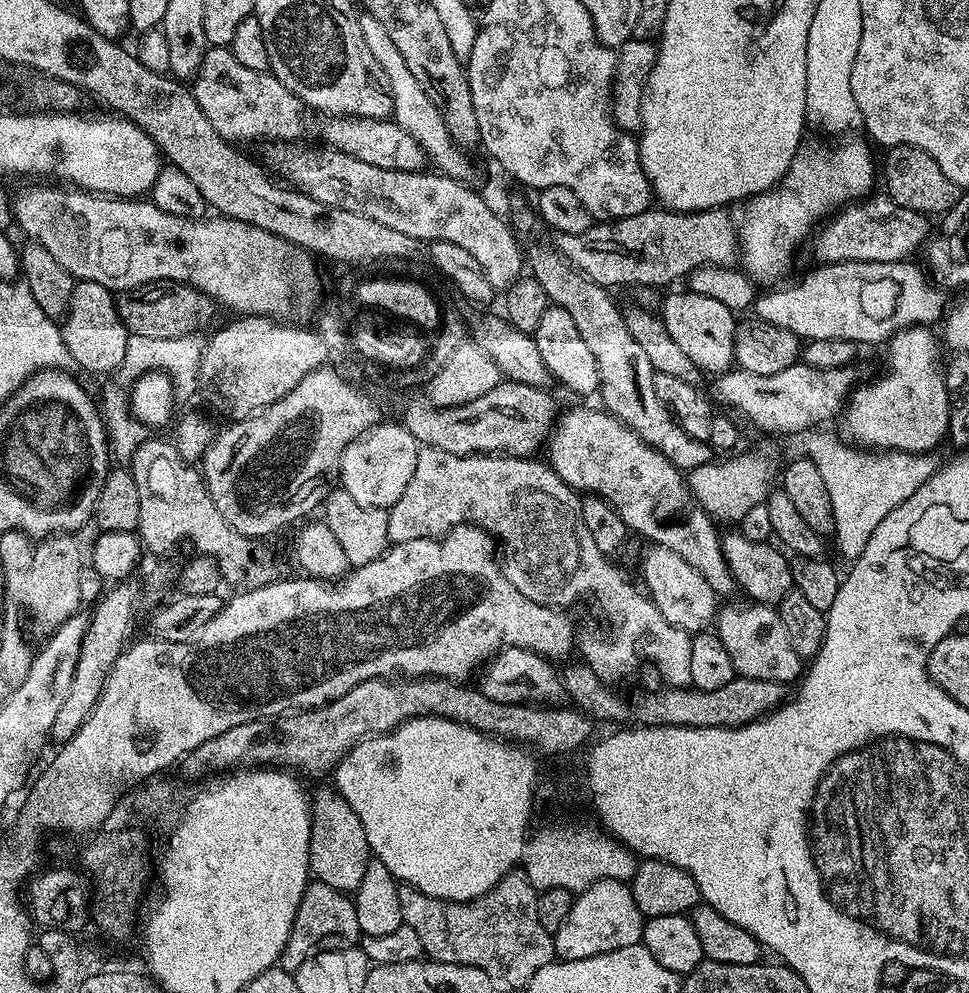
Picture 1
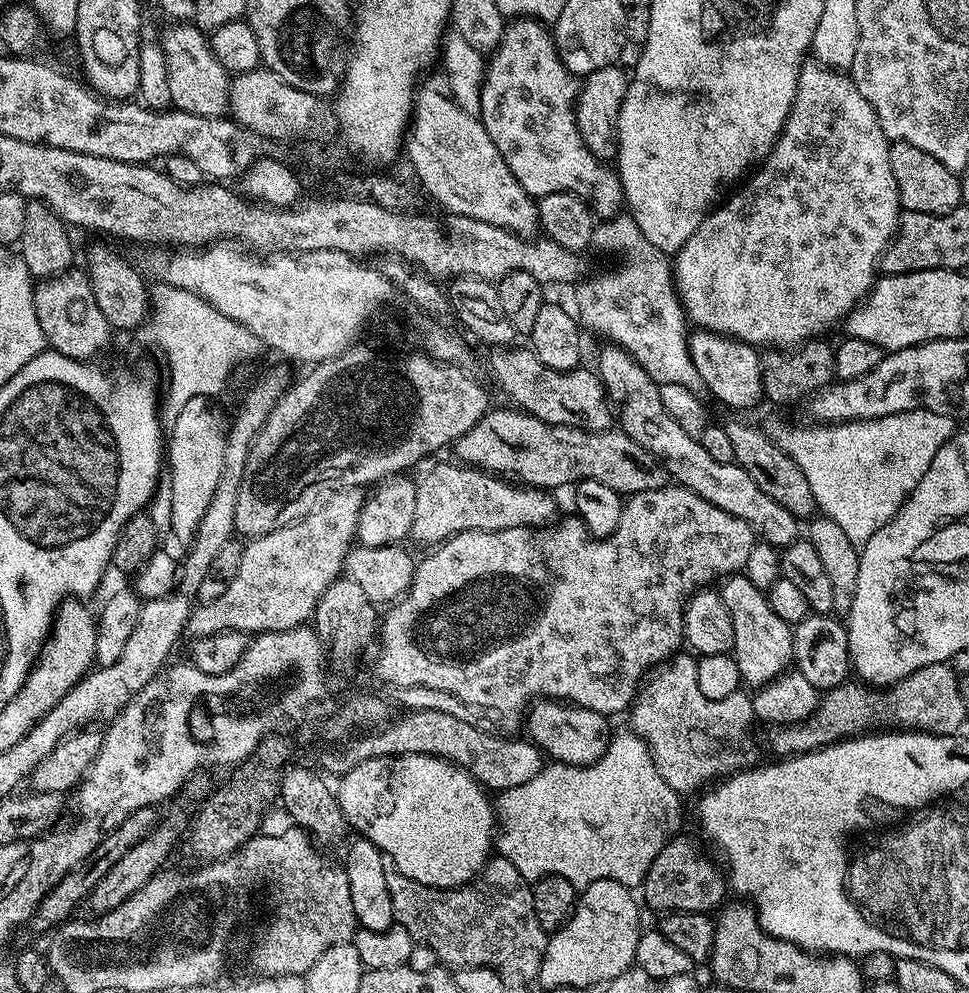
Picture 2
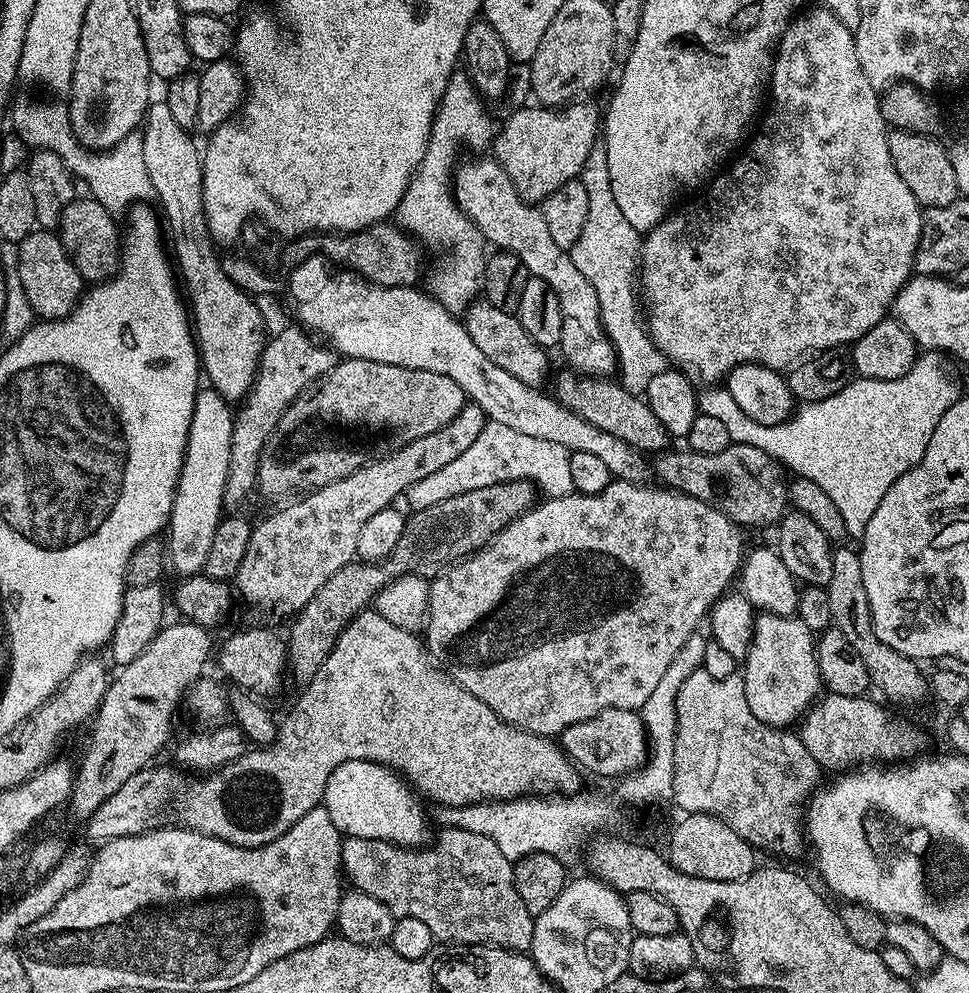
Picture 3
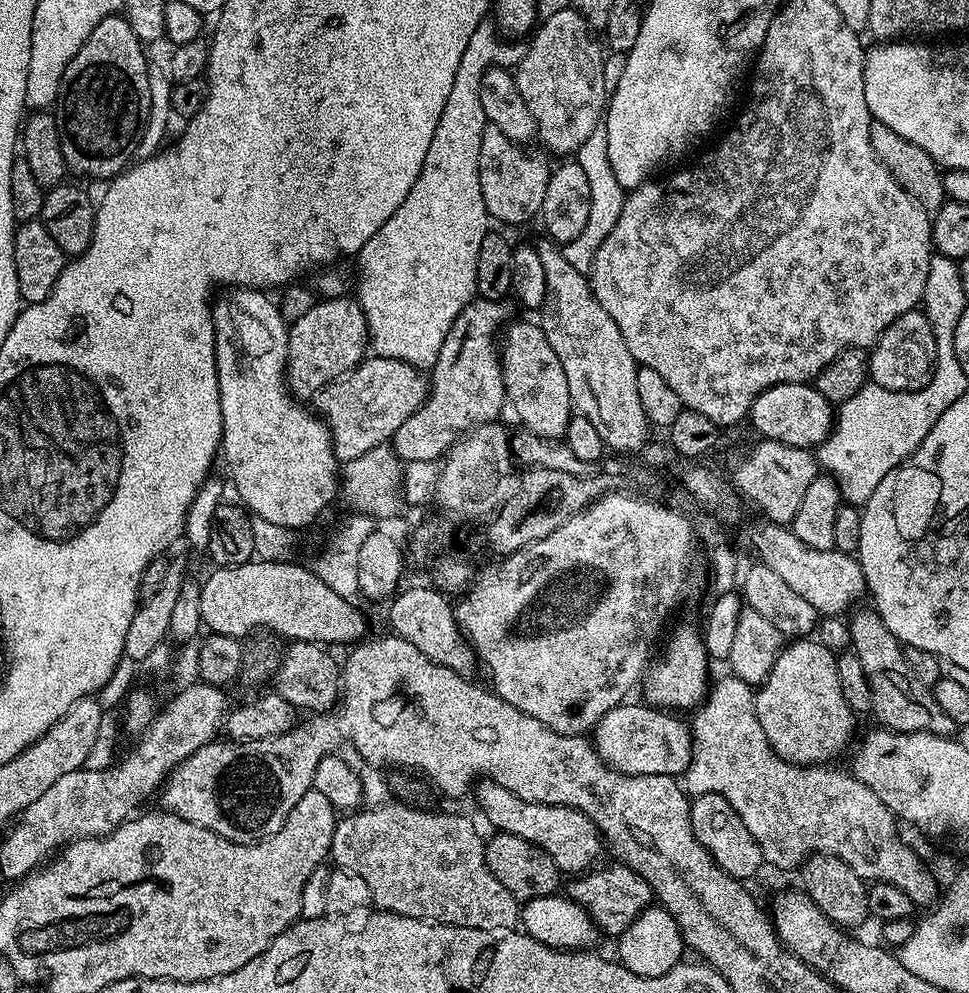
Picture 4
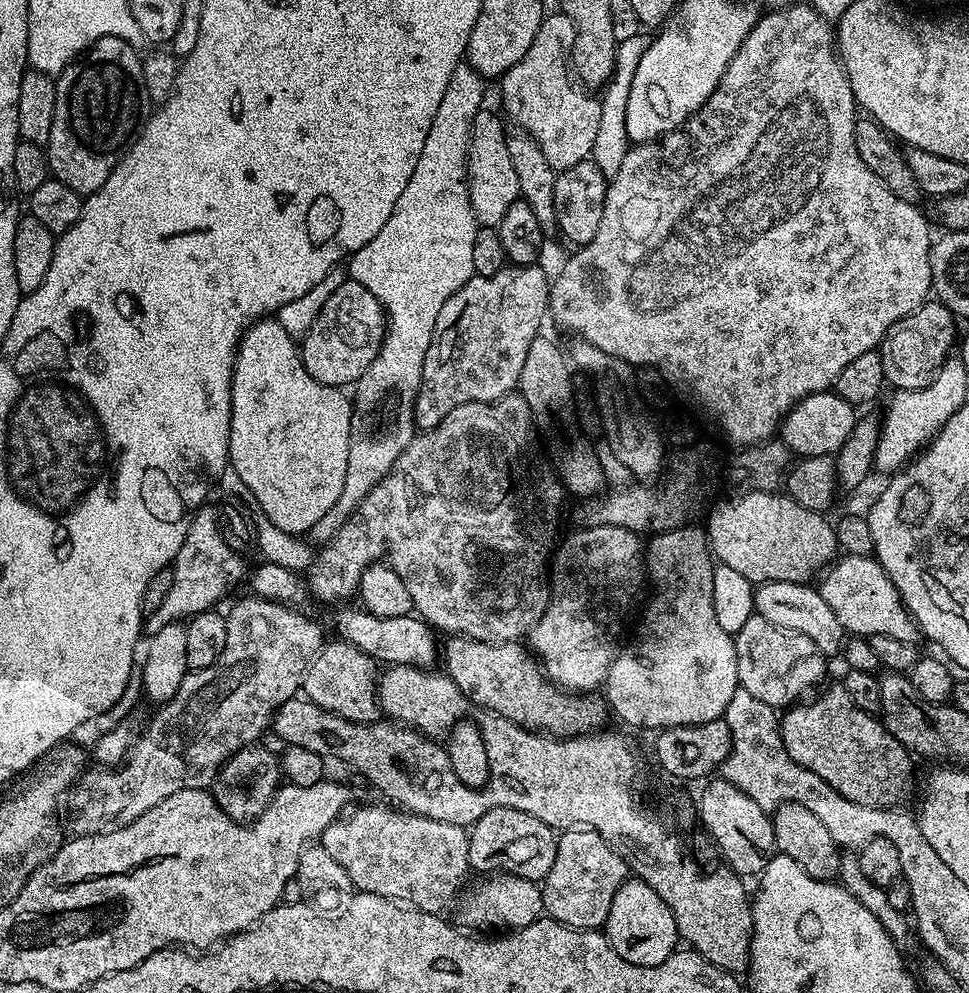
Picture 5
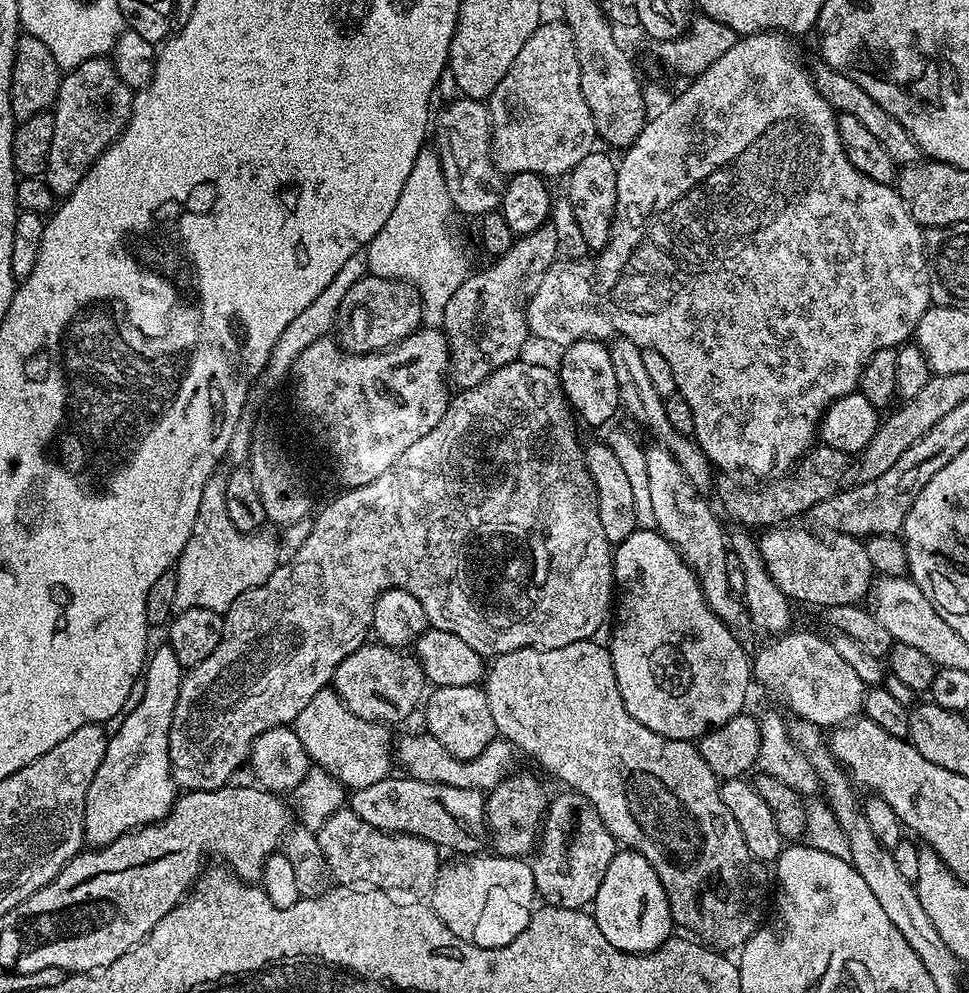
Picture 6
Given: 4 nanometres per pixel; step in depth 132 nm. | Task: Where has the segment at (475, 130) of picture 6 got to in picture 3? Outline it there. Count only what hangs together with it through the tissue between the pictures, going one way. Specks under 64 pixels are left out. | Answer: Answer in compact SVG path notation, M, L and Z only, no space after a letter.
M581 98L571 104L563 105L562 110L557 110L552 106L531 106L517 107L509 111L508 121L504 125L499 125L498 131L494 136L494 159L500 163L502 170L510 174L510 182L518 190L522 199L529 202L542 202L562 182L575 180L579 177L581 170L584 169L586 154L597 147L598 133L602 128L602 108L596 104L591 104L591 99Z

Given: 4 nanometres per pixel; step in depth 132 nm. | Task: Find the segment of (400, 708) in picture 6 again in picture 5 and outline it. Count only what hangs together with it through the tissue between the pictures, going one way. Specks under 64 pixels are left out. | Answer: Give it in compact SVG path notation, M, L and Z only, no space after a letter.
M343 640L325 643L308 665L303 695L320 708L355 723L371 723L379 715L378 664L356 646Z

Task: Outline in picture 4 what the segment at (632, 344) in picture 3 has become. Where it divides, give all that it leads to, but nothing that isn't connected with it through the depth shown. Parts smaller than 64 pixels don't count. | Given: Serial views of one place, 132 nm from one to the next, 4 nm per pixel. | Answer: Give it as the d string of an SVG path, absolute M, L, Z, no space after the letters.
M602 126L596 129L594 135L586 138L586 142L582 142L580 149L574 153L574 162L582 166L590 185L590 215L582 234L578 234L574 242L563 245L562 251L566 262L570 262L574 270L587 273L594 262L594 254L598 254L598 246L602 246L606 234L610 234L610 230L614 230L618 223L618 214L622 214L626 190L618 182L614 166L610 166L610 142L606 142L606 130Z

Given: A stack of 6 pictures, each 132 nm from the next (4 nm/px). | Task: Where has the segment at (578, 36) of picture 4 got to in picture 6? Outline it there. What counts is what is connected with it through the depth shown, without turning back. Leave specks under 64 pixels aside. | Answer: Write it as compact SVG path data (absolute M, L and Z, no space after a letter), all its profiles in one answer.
M542 22L538 25L534 34L526 38L526 46L522 46L522 50L518 50L518 58L514 58L514 66L506 70L506 78L498 82L486 103L492 119L492 161L501 174L537 172L545 178L564 178L574 166L578 166L578 162L582 162L582 158L586 158L586 154L597 147L594 118L586 98L582 98L574 38L568 25L563 22Z

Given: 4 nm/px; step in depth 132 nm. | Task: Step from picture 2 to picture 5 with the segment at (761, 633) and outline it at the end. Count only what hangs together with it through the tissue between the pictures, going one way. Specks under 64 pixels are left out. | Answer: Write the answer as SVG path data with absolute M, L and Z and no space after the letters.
M836 682L833 688L827 688L819 693L821 696L817 700L809 699L807 702L797 703L779 717L780 737L786 746L786 754L790 754L790 758L794 758L798 766L818 774L818 778L838 790L842 798L858 802L858 806L894 808L903 805L903 800L911 794L912 787L916 784L912 777L913 757L908 749L901 746L898 738L894 738L894 734L890 734L887 726L873 713L858 710L858 706L854 706L854 701L850 699L850 694L846 694L843 683Z

